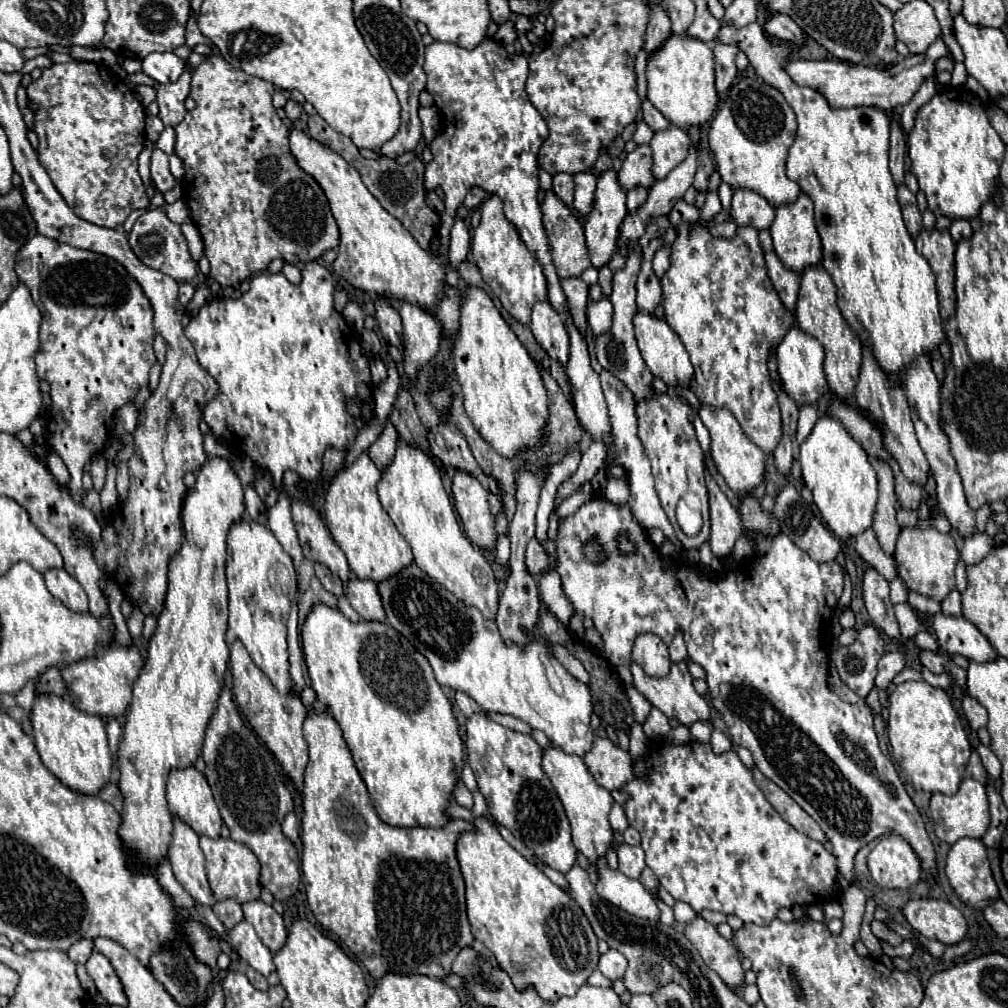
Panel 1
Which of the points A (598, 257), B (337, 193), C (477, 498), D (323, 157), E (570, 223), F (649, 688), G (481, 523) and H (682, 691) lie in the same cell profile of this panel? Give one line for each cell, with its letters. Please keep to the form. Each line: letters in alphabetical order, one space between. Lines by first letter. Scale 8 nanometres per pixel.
A
B D
C G
E
F H

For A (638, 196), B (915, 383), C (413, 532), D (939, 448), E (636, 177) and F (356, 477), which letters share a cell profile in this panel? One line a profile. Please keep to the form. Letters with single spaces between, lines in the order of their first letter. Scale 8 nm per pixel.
A
B D
C
E
F

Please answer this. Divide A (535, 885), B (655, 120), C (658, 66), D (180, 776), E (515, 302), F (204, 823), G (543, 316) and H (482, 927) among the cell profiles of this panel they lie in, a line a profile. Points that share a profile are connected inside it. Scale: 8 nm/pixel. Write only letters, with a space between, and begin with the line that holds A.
A H
B
C
D F
E
G

